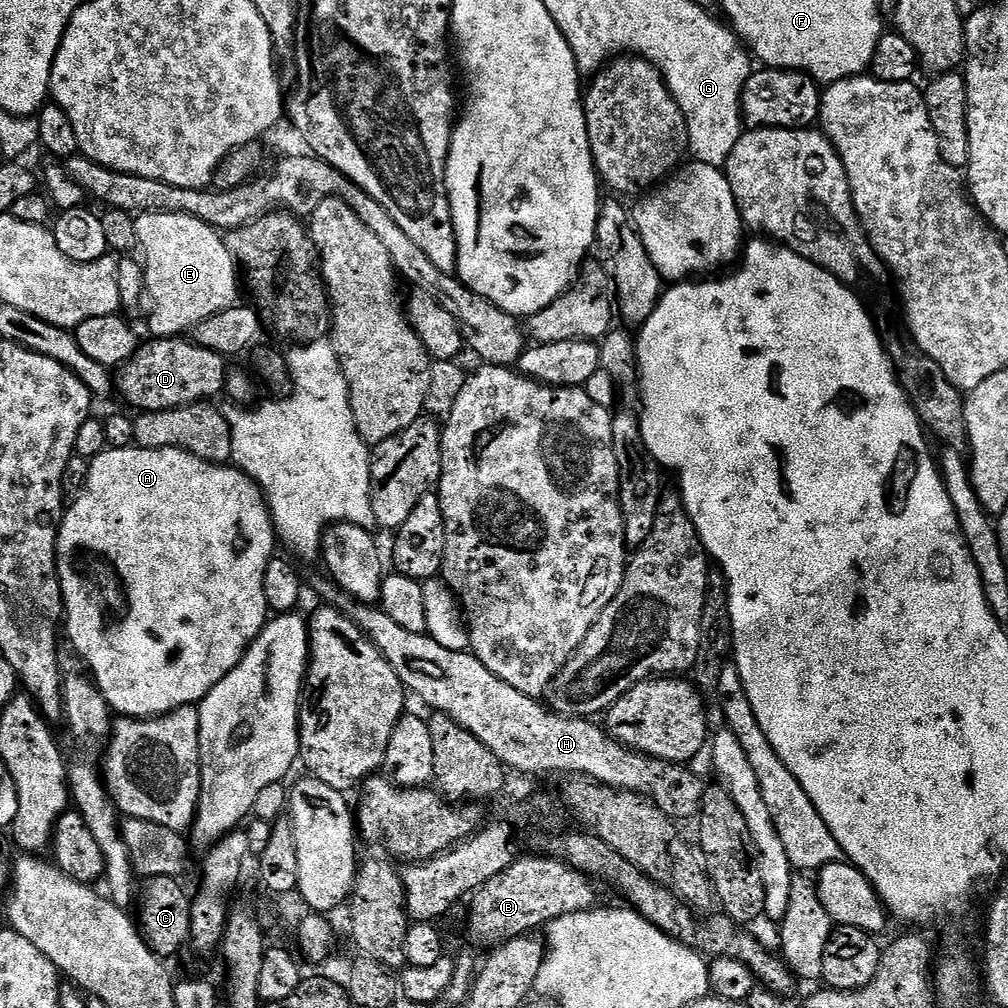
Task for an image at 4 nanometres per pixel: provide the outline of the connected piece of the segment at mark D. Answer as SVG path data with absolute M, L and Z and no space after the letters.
M152 338L149 344L141 343L128 361L120 365L114 376L114 388L132 408L140 408L141 413L174 410L183 404L198 404L208 402L225 391L226 381L230 371L226 366L226 358L214 350L206 350L203 346L188 338Z

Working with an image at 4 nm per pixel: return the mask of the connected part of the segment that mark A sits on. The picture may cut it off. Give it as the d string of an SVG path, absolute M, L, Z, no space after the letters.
M129 446L126 448L109 447L99 452L88 465L88 477L80 495L67 505L64 518L60 521L60 529L56 531L56 574L60 584L68 584L68 588L84 588L80 580L76 580L76 572L72 572L72 552L76 548L96 548L96 552L104 552L108 560L116 560L116 568L124 572L124 580L128 580L128 592L132 592L132 612L128 612L128 620L118 626L110 626L107 630L100 625L100 620L92 616L84 616L80 612L80 596L72 596L72 608L76 612L66 613L68 628L72 631L72 644L88 659L92 667L91 675L94 683L100 689L109 709L124 718L151 718L165 716L176 708L186 708L199 705L206 693L224 677L230 669L239 664L244 657L248 645L255 640L256 635L263 630L270 616L270 609L264 593L264 575L268 563L277 555L276 525L272 522L272 513L268 509L268 502L260 485L235 466L212 464L208 460L198 458L181 448L142 448Z

